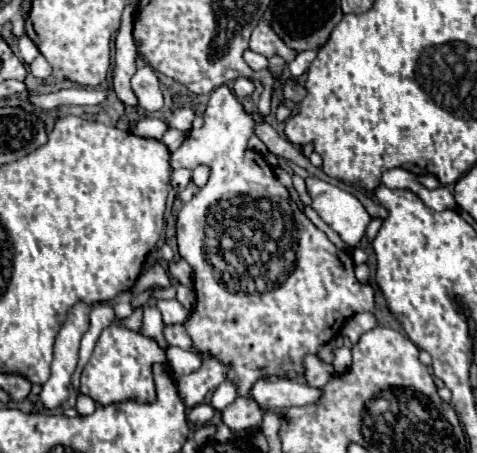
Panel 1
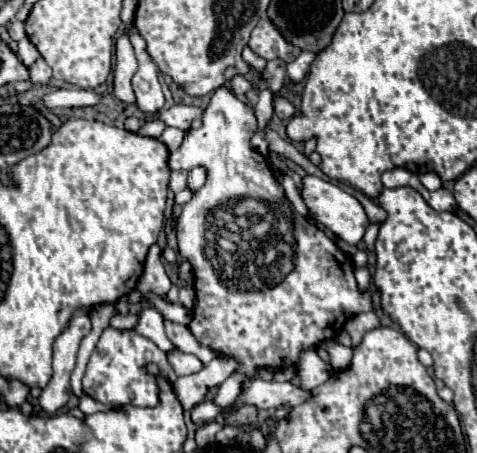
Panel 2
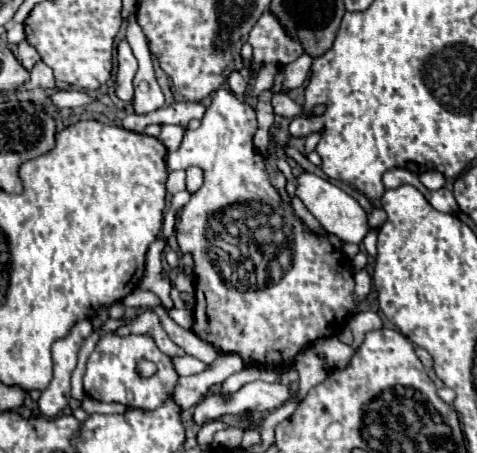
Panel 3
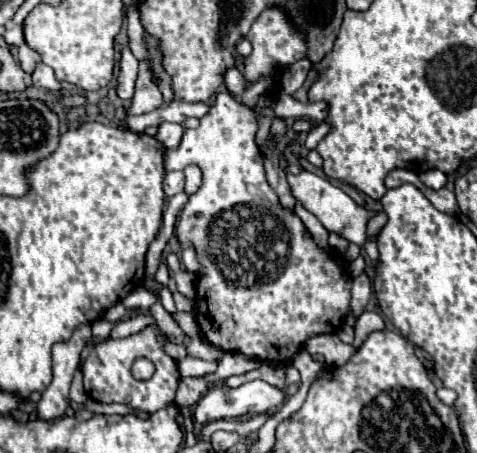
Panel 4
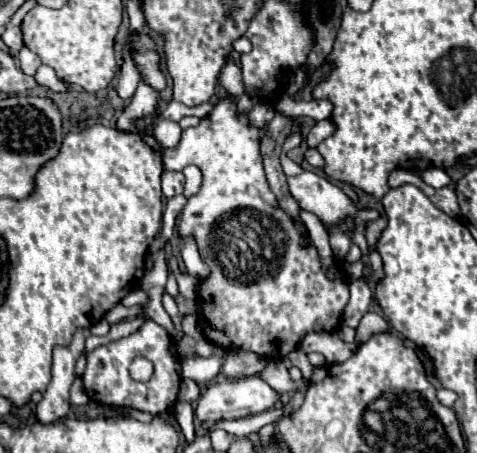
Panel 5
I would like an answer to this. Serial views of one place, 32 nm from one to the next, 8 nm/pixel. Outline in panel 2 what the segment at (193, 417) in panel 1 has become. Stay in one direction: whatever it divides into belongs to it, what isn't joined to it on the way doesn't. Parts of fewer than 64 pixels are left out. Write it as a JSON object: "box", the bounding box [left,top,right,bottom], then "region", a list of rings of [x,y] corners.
{"box":[192,400,224,426],"region":[[[204,400],[204,402],[200,402],[198,406],[192,408],[192,422],[196,426],[204,426],[204,424],[212,422],[220,412],[224,412],[224,410],[218,408],[212,400]]]}

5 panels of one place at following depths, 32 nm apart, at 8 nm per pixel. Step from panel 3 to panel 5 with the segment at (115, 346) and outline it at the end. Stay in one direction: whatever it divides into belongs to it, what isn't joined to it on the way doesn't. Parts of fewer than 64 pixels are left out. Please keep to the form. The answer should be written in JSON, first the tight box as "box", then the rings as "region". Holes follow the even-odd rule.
{"box":[84,320,182,414],"region":[[[148,320],[138,332],[98,346],[94,348],[88,356],[86,356],[86,368],[84,368],[84,390],[90,396],[92,402],[98,404],[116,404],[116,406],[130,406],[142,412],[150,412],[150,414],[158,414],[162,410],[168,410],[176,404],[176,394],[178,394],[178,386],[182,382],[180,376],[180,362],[168,352],[170,346],[170,336],[164,328],[160,328],[158,324],[154,324],[154,320]],[[136,356],[144,356],[154,364],[154,374],[148,382],[136,382],[132,380],[128,368],[132,364],[132,360]]]}

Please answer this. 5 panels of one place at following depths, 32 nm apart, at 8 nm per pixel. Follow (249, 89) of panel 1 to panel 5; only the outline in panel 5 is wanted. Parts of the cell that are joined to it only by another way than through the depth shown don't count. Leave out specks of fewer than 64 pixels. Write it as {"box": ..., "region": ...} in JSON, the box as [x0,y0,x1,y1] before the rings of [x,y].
{"box":[220,64,244,98],"region":[[[226,64],[224,68],[222,68],[222,74],[220,74],[220,84],[222,84],[222,88],[230,94],[230,96],[234,96],[234,98],[240,98],[242,94],[244,94],[244,80],[242,80],[242,72],[240,72],[240,68],[236,66],[236,64]]]}

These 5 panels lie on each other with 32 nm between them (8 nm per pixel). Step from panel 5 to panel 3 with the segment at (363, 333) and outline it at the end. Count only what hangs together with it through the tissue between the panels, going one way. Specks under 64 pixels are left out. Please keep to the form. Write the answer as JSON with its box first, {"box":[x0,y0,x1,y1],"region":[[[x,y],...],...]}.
{"box":[346,312,382,348],"region":[[[358,312],[356,316],[352,316],[346,324],[354,336],[354,342],[352,342],[352,348],[358,348],[364,340],[364,334],[370,332],[370,330],[376,330],[382,326],[382,320],[376,312]]]}

